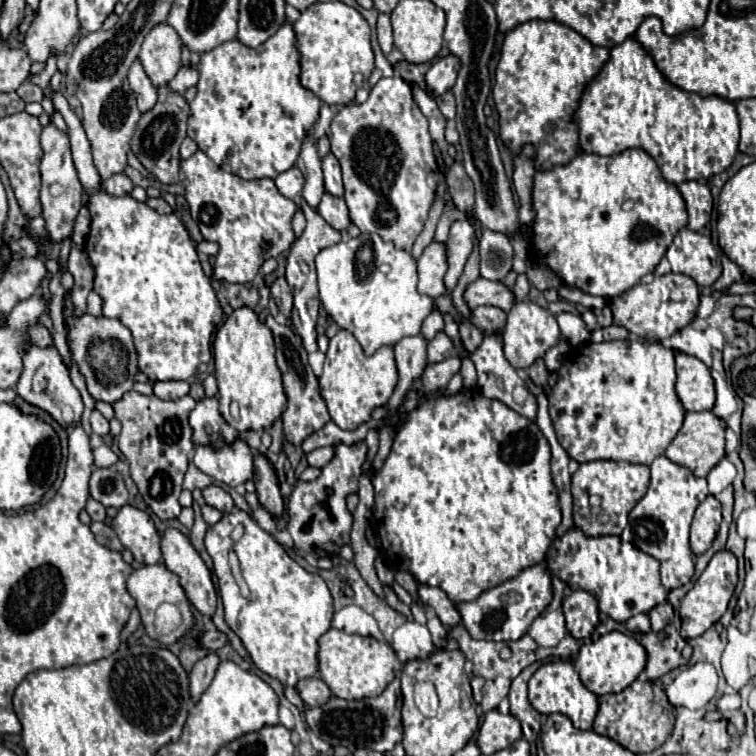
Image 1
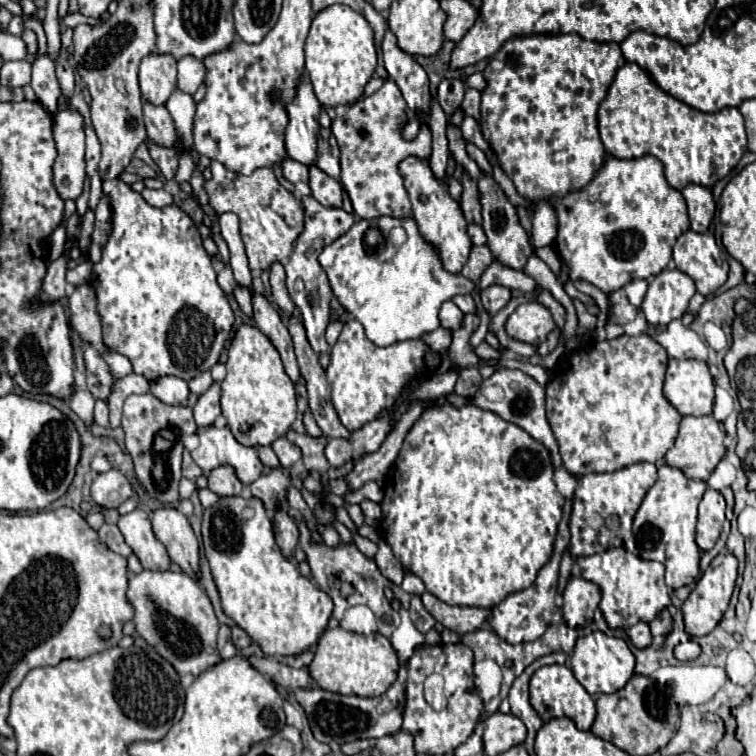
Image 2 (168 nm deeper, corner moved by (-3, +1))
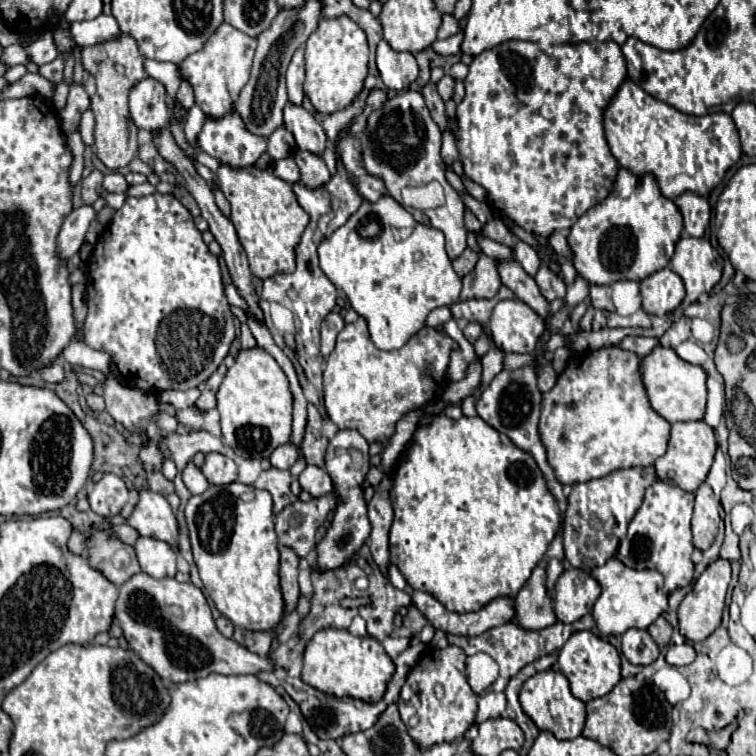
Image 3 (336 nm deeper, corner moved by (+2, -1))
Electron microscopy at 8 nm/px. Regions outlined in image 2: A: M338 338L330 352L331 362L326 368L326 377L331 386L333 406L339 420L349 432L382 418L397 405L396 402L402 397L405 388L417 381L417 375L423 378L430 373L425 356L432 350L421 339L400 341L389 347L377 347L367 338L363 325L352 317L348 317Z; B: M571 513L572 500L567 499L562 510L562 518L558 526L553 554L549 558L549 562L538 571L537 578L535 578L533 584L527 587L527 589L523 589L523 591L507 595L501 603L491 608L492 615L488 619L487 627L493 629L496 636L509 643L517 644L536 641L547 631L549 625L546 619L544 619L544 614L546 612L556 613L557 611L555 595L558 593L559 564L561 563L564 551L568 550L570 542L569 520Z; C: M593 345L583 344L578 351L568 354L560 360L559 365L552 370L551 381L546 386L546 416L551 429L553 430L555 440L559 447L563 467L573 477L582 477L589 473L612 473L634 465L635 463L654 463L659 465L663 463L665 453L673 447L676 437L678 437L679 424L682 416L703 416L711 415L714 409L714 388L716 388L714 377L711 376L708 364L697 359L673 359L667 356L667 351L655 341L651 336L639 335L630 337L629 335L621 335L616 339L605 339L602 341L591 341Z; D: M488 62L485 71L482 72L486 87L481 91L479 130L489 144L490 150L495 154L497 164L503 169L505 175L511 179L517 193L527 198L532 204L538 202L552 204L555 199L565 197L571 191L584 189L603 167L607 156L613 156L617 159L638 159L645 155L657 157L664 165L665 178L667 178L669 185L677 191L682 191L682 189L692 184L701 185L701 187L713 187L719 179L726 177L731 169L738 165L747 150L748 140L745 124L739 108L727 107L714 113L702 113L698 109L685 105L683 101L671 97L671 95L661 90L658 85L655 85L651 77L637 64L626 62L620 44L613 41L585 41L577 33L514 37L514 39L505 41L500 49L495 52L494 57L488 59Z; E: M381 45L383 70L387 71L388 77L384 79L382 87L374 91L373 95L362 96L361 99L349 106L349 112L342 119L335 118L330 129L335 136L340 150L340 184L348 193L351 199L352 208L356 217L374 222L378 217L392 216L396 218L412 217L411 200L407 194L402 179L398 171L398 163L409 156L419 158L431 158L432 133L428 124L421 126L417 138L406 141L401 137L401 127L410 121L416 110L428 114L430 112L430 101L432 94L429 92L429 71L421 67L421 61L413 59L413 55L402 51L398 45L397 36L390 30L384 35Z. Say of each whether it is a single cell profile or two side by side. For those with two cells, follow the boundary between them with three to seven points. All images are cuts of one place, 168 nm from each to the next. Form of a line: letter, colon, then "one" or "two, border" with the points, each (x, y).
A: one
B: one
C: two, border (669, 358), (665, 367), (662, 394), (682, 415)
D: two, border (626, 62), (614, 74), (606, 95), (597, 109), (598, 133), (608, 155)
E: two, border (387, 77), (396, 84), (404, 101), (414, 111)

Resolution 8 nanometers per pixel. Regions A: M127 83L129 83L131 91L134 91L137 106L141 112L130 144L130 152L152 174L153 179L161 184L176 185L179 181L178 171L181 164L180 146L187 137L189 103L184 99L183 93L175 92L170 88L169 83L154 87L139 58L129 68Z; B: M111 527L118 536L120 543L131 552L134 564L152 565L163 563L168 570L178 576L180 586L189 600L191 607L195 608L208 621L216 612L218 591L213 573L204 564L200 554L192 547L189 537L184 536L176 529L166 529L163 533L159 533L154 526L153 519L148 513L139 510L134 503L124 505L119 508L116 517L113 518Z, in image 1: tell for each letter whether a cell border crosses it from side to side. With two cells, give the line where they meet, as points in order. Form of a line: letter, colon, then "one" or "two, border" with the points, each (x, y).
A: two, border (157, 87), (157, 98), (153, 105), (141, 113)
B: two, border (161, 533), (160, 551), (162, 561)

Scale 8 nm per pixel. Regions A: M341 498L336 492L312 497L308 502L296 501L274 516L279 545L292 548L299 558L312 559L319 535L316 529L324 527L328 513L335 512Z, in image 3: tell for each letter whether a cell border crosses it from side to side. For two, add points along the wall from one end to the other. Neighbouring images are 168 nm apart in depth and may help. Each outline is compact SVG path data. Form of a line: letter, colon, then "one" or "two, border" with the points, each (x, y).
A: one

